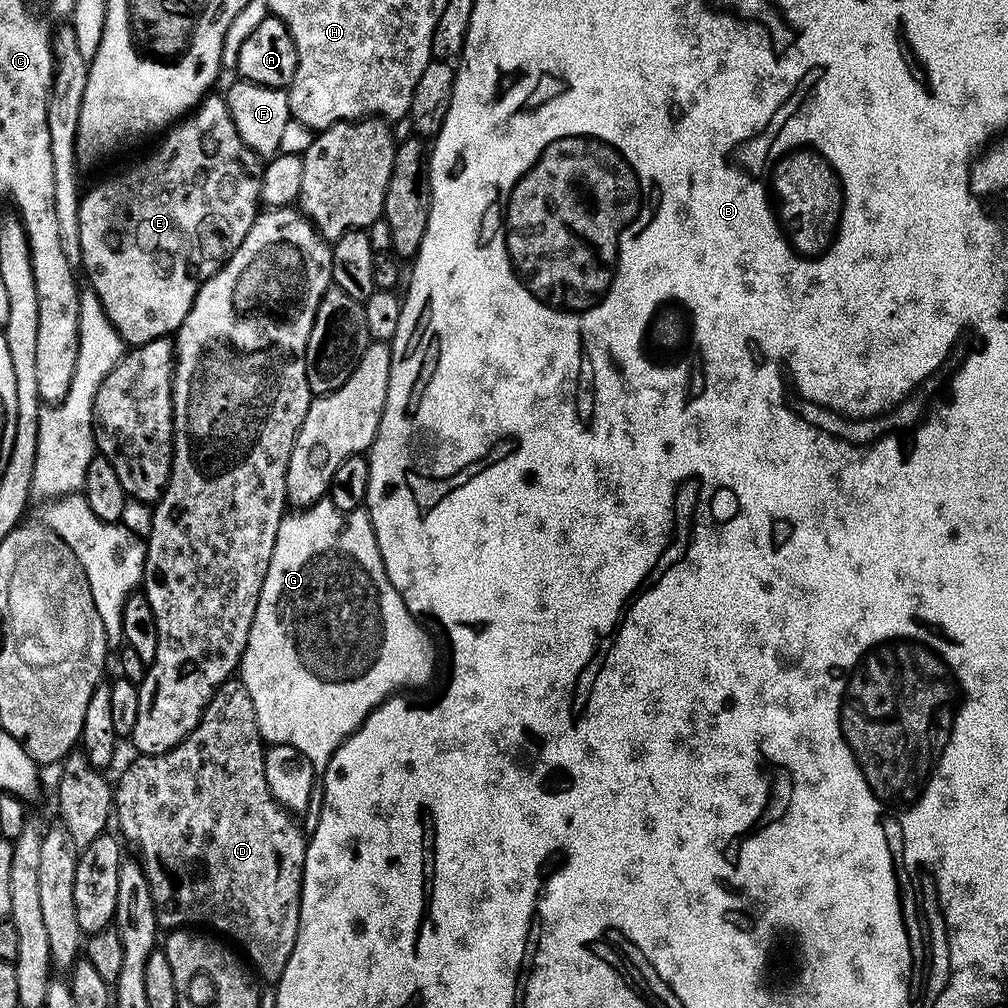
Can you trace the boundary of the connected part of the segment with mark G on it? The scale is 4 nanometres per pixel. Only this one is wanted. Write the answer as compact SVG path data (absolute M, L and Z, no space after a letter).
M327 498L309 504L303 510L292 510L285 515L278 526L278 538L274 542L274 554L270 558L270 570L266 570L266 578L262 582L262 590L258 598L258 610L254 614L254 622L250 630L250 638L246 642L244 657L240 659L238 679L250 690L250 698L254 702L254 714L258 718L260 738L265 745L289 744L294 746L318 770L328 765L334 750L348 737L351 732L359 728L381 702L389 696L397 695L401 690L416 690L419 684L424 684L433 676L438 668L438 648L433 637L426 631L425 625L410 614L406 602L394 590L384 573L384 563L378 550L376 535L367 511L340 512Z

